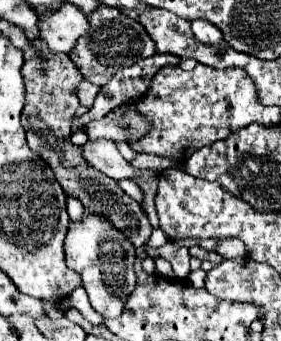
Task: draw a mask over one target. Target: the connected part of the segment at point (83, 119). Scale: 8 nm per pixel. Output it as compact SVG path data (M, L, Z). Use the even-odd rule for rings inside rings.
M155 53L147 59L139 59L135 65L131 67L123 67L119 69L113 79L101 87L99 97L95 99L95 105L85 113L75 117L77 125L83 127L91 121L101 119L105 113L111 111L111 107L115 107L117 103L121 103L121 99L133 99L137 95L143 95L149 89L149 83L153 79L153 75L165 67L165 65L179 65L179 57L177 55L169 55L169 53Z

